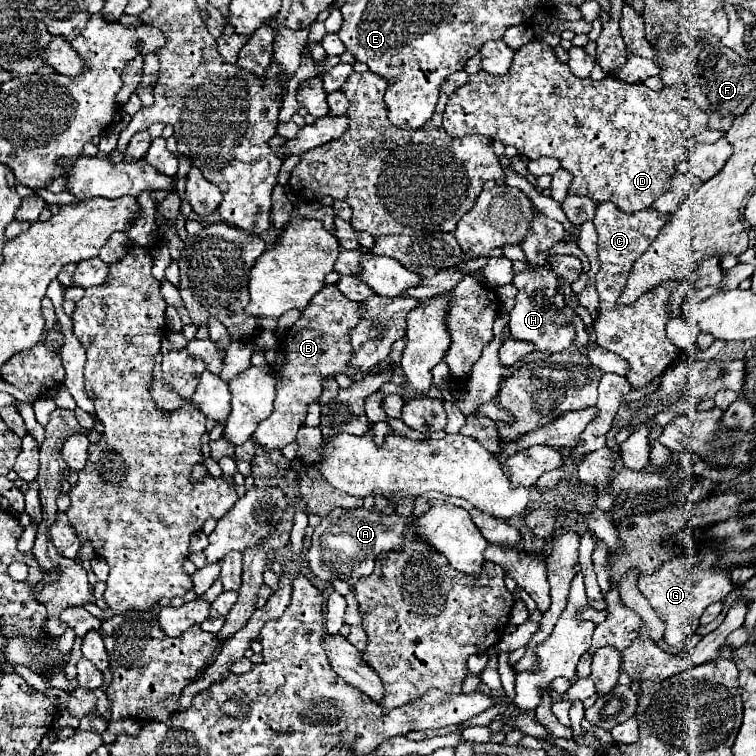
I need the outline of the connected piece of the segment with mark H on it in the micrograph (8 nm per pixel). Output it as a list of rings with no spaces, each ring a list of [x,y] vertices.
[[[529,265],[525,271],[513,277],[513,285],[519,289],[515,307],[511,311],[511,321],[509,321],[509,331],[513,339],[529,341],[535,345],[535,351],[565,351],[573,345],[575,339],[575,329],[573,325],[555,325],[555,319],[559,317],[559,309],[553,305],[553,297],[559,289],[559,275],[555,275],[549,267],[533,267]]]

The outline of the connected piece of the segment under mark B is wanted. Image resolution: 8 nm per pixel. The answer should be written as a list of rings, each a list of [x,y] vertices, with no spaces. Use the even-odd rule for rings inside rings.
[[[325,285],[311,299],[311,305],[307,305],[301,319],[287,331],[287,335],[281,341],[285,363],[281,367],[275,367],[277,397],[275,397],[273,413],[271,417],[259,423],[253,435],[263,449],[267,451],[283,449],[293,441],[297,429],[303,425],[307,405],[319,399],[321,383],[325,377],[335,377],[335,373],[347,373],[351,381],[363,379],[363,373],[355,373],[347,365],[353,355],[349,343],[349,331],[357,325],[357,321],[359,321],[359,303],[343,297],[337,285]]]

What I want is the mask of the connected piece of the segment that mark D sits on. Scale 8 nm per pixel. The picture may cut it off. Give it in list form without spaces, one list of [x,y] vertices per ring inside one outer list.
[[[541,41],[523,45],[515,53],[511,69],[505,77],[495,79],[493,75],[479,71],[471,75],[463,87],[455,89],[449,95],[443,113],[443,127],[451,137],[485,135],[493,141],[501,141],[503,145],[513,145],[517,153],[527,159],[555,157],[559,159],[561,167],[571,171],[575,177],[569,187],[571,195],[589,197],[595,205],[611,201],[621,211],[629,213],[651,207],[651,203],[667,191],[667,181],[684,161],[689,164],[688,172],[701,181],[709,181],[715,173],[719,173],[719,169],[723,169],[727,157],[733,153],[729,141],[721,137],[723,133],[709,127],[707,113],[695,105],[687,85],[673,85],[665,87],[661,93],[655,93],[643,83],[625,83],[611,75],[601,81],[579,79],[565,63],[559,63],[553,49]]]

